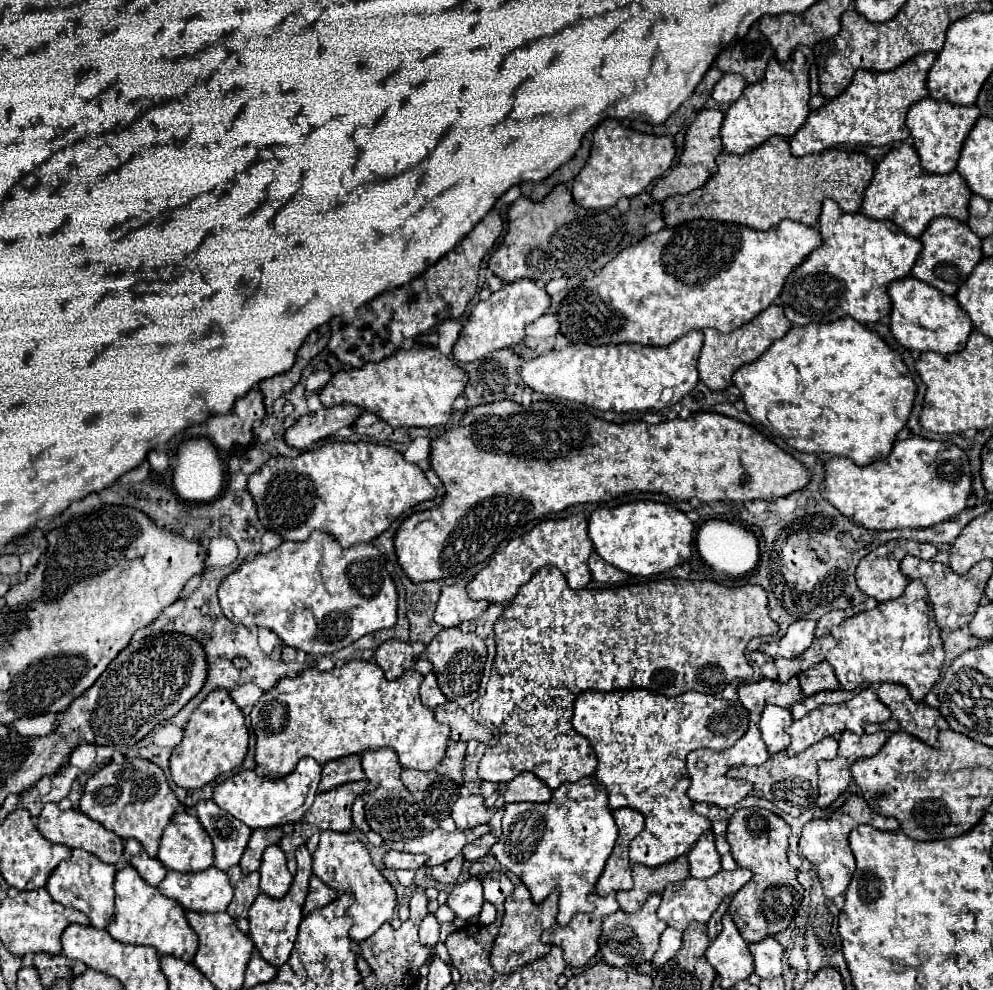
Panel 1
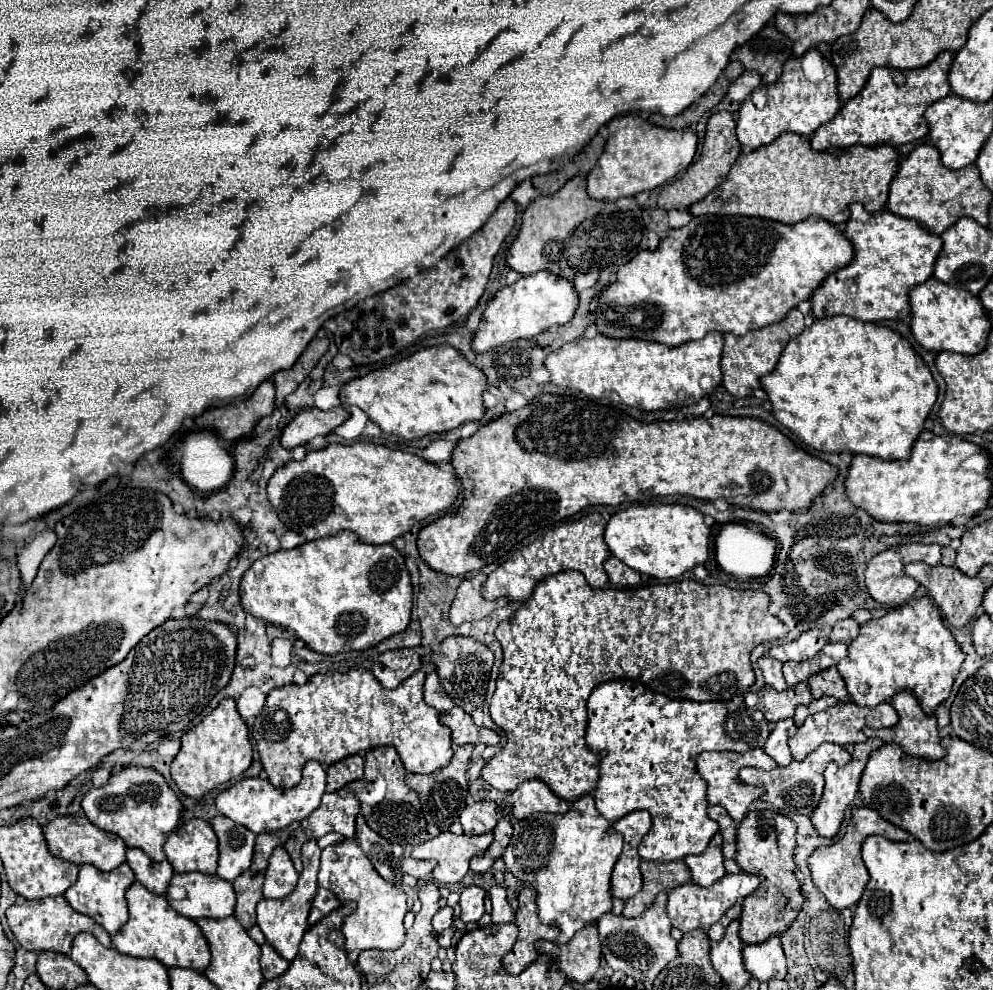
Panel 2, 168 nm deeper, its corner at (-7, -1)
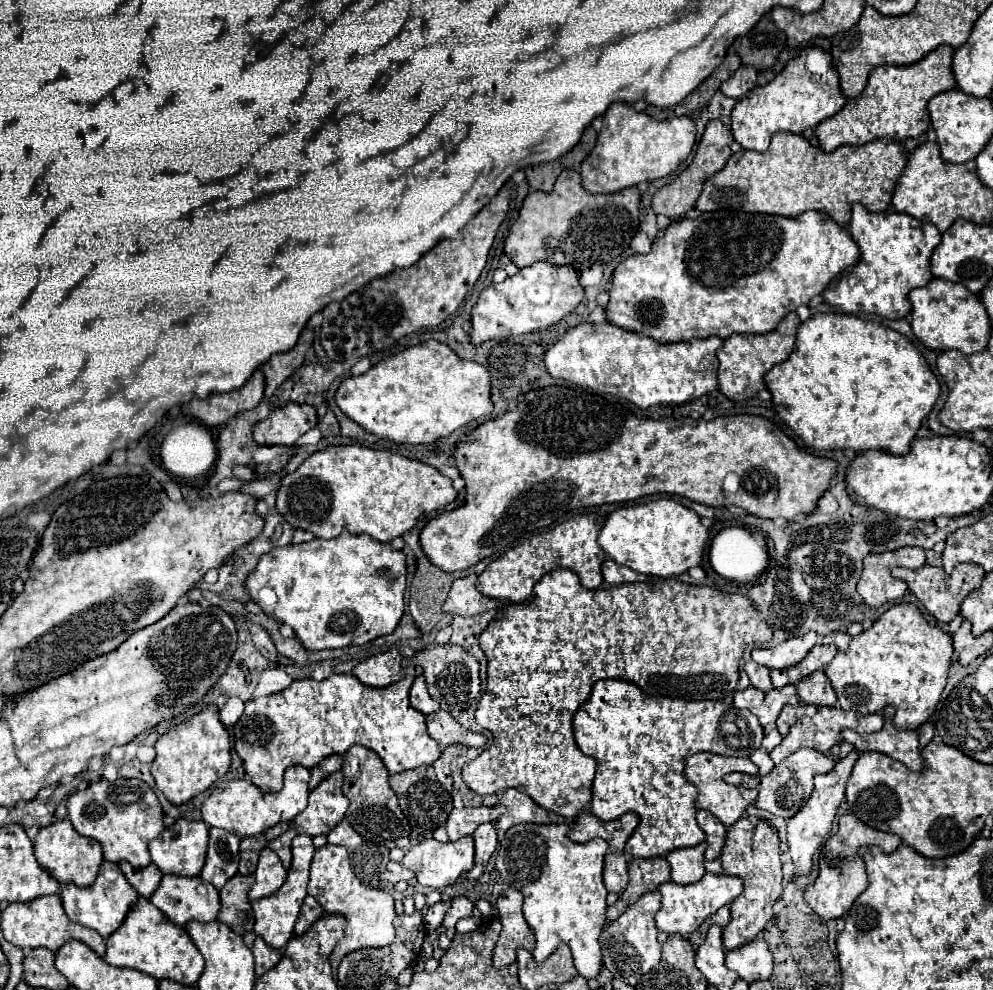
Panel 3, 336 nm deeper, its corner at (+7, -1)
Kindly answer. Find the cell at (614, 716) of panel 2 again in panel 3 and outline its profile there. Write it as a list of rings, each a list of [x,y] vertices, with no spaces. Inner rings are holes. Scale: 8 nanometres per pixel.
[[[602,679],[594,685],[590,699],[574,715],[574,739],[578,749],[596,759],[596,779],[592,785],[592,813],[600,819],[618,819],[626,811],[640,815],[640,823],[626,841],[630,857],[664,857],[672,849],[694,847],[704,841],[704,831],[696,823],[698,789],[684,779],[686,757],[702,751],[718,755],[750,757],[762,743],[764,729],[756,715],[720,701],[686,701],[670,697],[648,697],[634,683],[624,679]]]

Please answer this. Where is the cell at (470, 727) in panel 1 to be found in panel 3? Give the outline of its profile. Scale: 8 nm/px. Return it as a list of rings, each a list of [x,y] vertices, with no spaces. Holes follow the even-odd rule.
[[[444,711],[428,715],[426,725],[428,725],[428,735],[440,745],[456,743],[466,747],[482,747],[486,743],[486,737],[482,733],[472,733],[470,729],[464,729],[450,713]]]

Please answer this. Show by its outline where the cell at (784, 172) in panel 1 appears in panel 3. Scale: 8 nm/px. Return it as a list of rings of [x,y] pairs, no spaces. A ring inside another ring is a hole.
[[[776,133],[766,153],[738,151],[726,167],[704,183],[704,191],[696,203],[700,211],[716,211],[724,207],[748,213],[768,213],[796,217],[816,209],[830,213],[832,219],[846,227],[852,217],[852,205],[862,203],[870,211],[886,211],[892,193],[908,163],[906,153],[894,139],[876,139],[866,145],[844,145],[832,153],[812,147],[802,135]]]

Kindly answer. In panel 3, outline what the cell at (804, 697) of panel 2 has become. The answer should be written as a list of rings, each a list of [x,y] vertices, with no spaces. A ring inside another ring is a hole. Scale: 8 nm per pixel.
[[[786,685],[784,689],[772,689],[770,693],[764,693],[756,687],[748,687],[744,691],[734,693],[734,707],[750,709],[760,719],[762,727],[774,725],[784,705],[800,705],[794,685]]]

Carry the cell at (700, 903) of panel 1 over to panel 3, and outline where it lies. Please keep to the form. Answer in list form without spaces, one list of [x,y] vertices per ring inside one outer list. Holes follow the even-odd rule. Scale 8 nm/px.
[[[704,873],[704,877],[698,883],[692,885],[678,885],[678,883],[664,883],[660,885],[662,893],[662,907],[656,913],[656,927],[668,935],[678,933],[688,937],[692,931],[696,931],[706,917],[716,913],[720,907],[730,905],[740,893],[742,893],[742,881],[738,877],[730,877],[724,873]]]

